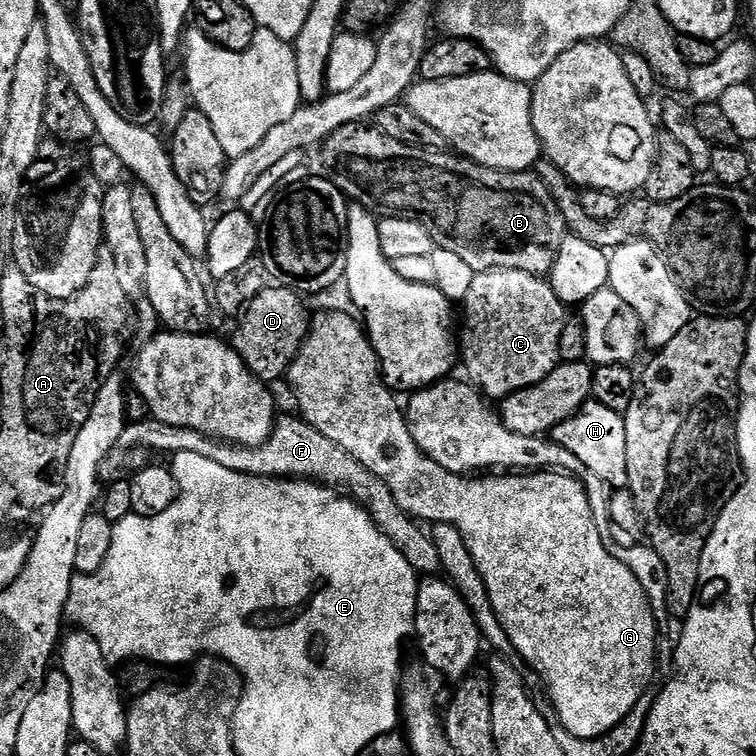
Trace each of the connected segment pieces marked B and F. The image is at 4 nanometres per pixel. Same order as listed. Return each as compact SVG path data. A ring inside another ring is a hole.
M363 123L334 130L324 141L322 151L327 175L351 203L369 208L380 218L401 216L410 222L419 222L426 226L426 234L430 234L435 247L458 254L475 272L516 270L543 278L551 273L558 246L562 246L566 235L566 225L562 210L558 210L550 190L535 171L499 172L448 150L415 148L394 142L394 138L382 134L375 126Z
M281 415L272 428L270 438L253 448L241 444L225 444L198 430L170 426L151 418L129 423L124 429L119 447L128 448L127 450L153 448L156 452L168 452L167 454L198 454L201 458L210 458L210 462L218 462L218 466L238 474L310 480L326 488L335 488L337 492L355 500L368 511L378 530L382 530L382 534L386 534L386 538L390 538L390 542L398 546L402 558L410 562L416 573L435 576L441 571L438 546L434 546L431 535L427 531L423 532L420 529L423 527L413 520L410 514L406 514L402 506L398 506L394 494L390 494L390 486L386 486L382 478L370 474L370 470L366 470L366 466L362 466L362 462L358 462L354 454L346 454L346 450L342 450L338 442L330 442L326 434L314 430L314 426L307 424L299 415Z

